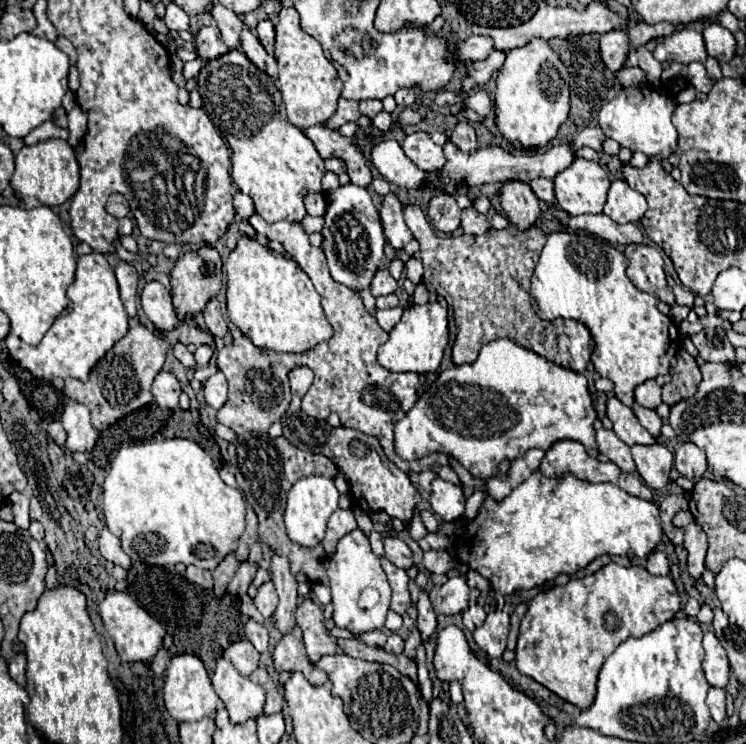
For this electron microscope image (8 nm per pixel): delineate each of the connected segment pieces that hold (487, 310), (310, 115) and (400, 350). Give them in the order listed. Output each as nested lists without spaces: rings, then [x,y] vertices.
[[[404,206],[404,220],[420,244],[420,259],[424,273],[430,273],[430,284],[454,310],[458,328],[452,346],[454,364],[472,364],[484,344],[508,338],[554,364],[558,362],[563,368],[574,372],[586,370],[594,350],[588,328],[571,319],[540,320],[532,310],[528,292],[530,278],[546,244],[546,234],[538,226],[518,230],[510,224],[504,230],[490,228],[482,236],[438,236],[418,206]]]
[[[282,8],[278,14],[280,22],[276,24],[276,60],[278,60],[278,90],[282,92],[284,104],[286,104],[286,112],[288,112],[288,120],[300,128],[306,130],[314,124],[322,124],[326,122],[334,112],[336,112],[336,104],[342,92],[342,80],[338,78],[336,68],[330,64],[330,60],[324,56],[322,46],[318,40],[314,40],[312,36],[308,36],[298,22],[298,12],[294,8]]]
[[[438,302],[432,304],[412,304],[404,310],[402,320],[390,330],[390,338],[378,350],[378,362],[388,368],[390,372],[416,372],[428,374],[440,366],[444,348],[448,346],[450,332],[448,332],[448,314]]]

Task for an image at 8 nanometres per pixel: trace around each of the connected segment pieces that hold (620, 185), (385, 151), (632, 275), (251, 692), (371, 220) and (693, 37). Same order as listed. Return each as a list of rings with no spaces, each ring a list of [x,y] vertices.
[[[614,180],[608,190],[608,202],[604,206],[604,214],[610,216],[616,224],[638,222],[646,212],[646,198],[632,190],[626,180]]]
[[[396,140],[378,142],[370,152],[370,160],[376,166],[376,170],[398,188],[418,190],[428,178],[436,174],[436,172],[422,172],[412,160],[404,156]]]
[[[628,244],[624,250],[628,258],[628,278],[632,284],[648,294],[654,294],[662,302],[674,306],[672,288],[666,282],[664,274],[664,260],[660,252],[648,244]]]
[[[226,656],[216,660],[212,686],[228,710],[230,722],[240,724],[262,714],[264,688],[254,684],[248,676],[242,676]]]
[[[356,184],[340,186],[334,194],[328,196],[328,208],[324,218],[326,218],[326,226],[322,228],[322,234],[324,234],[322,248],[326,252],[332,278],[348,288],[360,290],[364,306],[372,316],[376,316],[374,296],[370,294],[370,282],[384,256],[386,238],[384,238],[380,216],[372,202],[370,192]]]
[[[684,26],[678,28],[672,36],[660,38],[652,54],[660,62],[682,62],[682,64],[690,64],[694,60],[704,62],[708,58],[702,32],[696,26]]]

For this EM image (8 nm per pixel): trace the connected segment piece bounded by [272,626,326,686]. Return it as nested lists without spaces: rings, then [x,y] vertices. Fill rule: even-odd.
[[[296,626],[292,632],[284,634],[280,642],[274,648],[274,666],[278,672],[288,670],[288,672],[302,672],[308,680],[316,678],[316,686],[326,682],[326,674],[322,670],[316,670],[312,662],[308,662],[308,654],[302,642],[302,630]]]

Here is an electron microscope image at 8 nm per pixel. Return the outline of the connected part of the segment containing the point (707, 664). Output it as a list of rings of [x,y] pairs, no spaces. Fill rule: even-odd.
[[[714,632],[704,634],[704,650],[706,650],[706,658],[702,662],[702,668],[706,672],[710,686],[724,688],[728,684],[730,664],[728,664],[728,658],[726,658],[726,650],[722,648],[722,644],[714,636]]]

